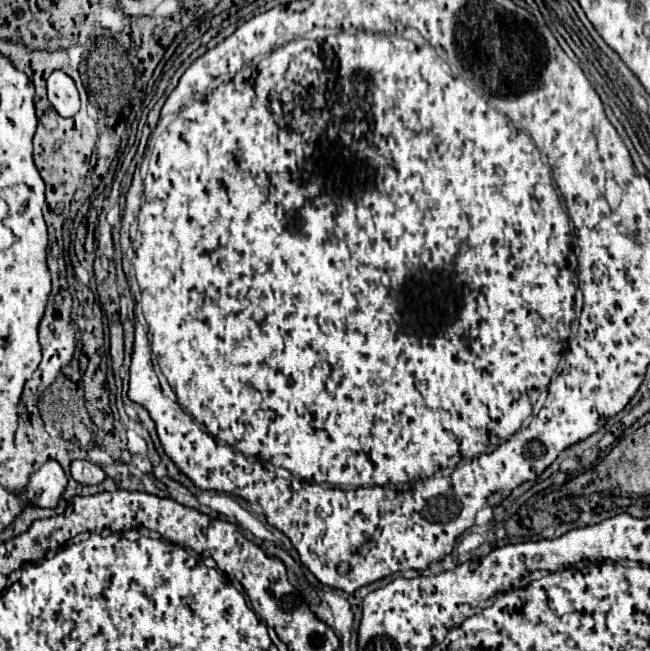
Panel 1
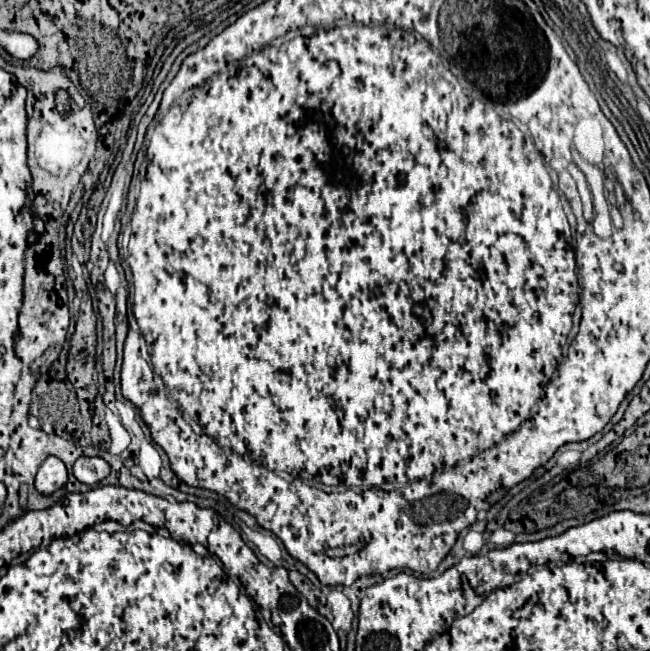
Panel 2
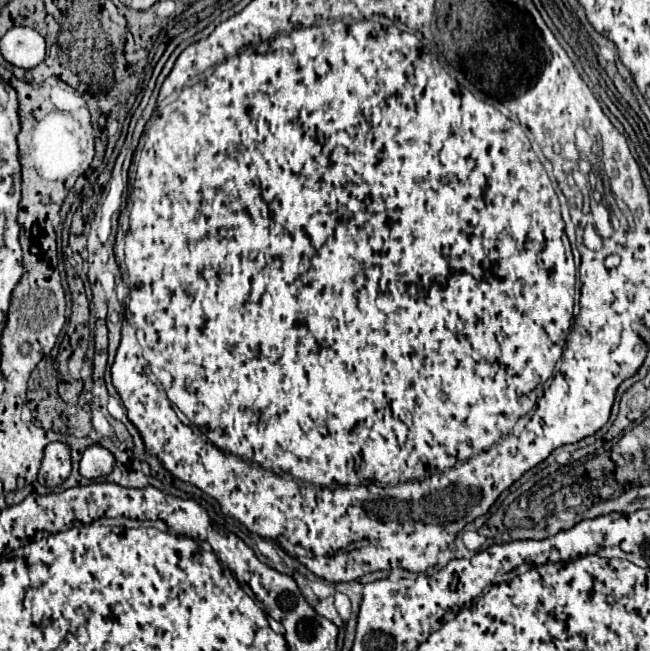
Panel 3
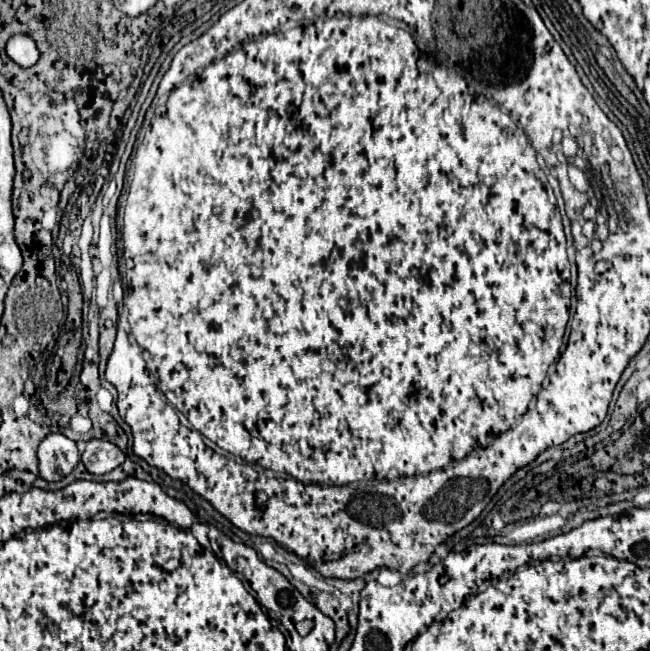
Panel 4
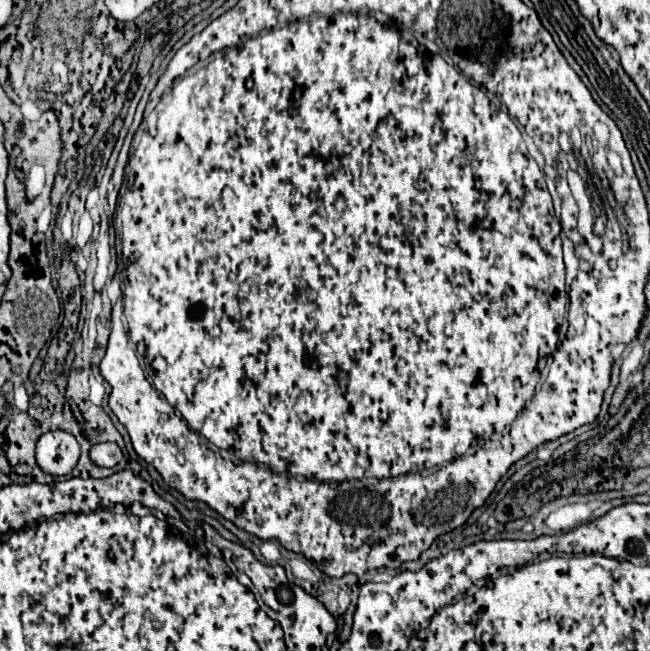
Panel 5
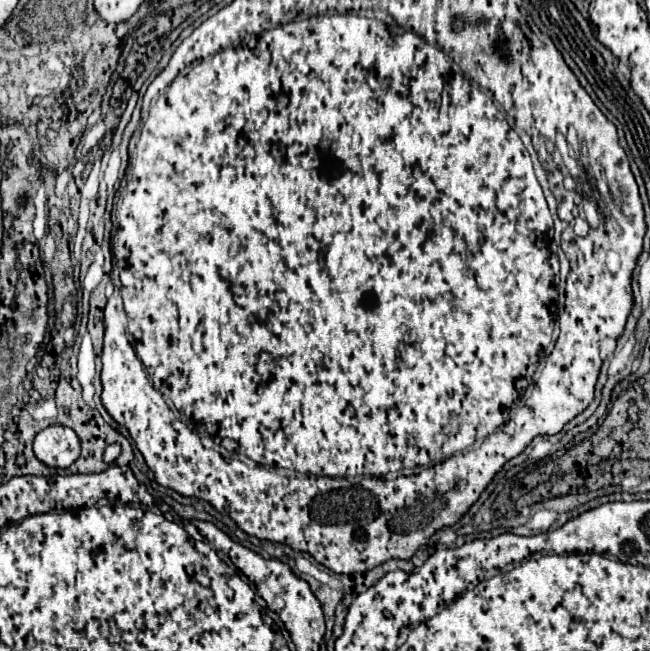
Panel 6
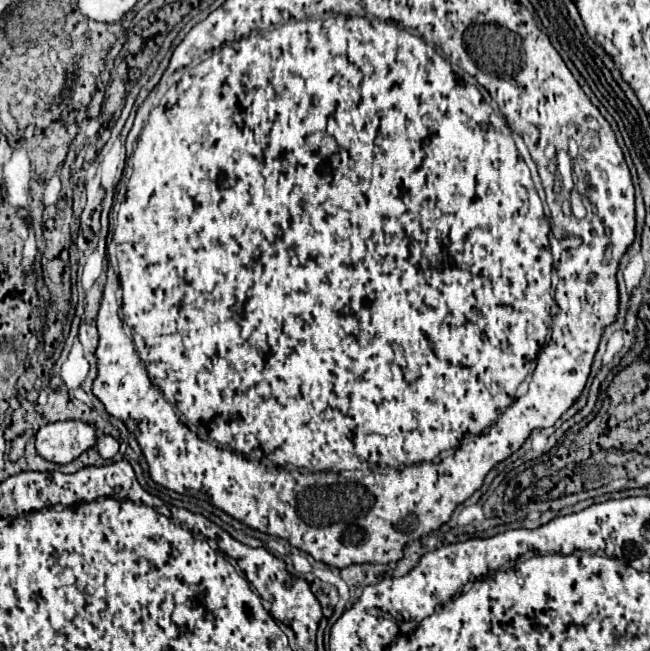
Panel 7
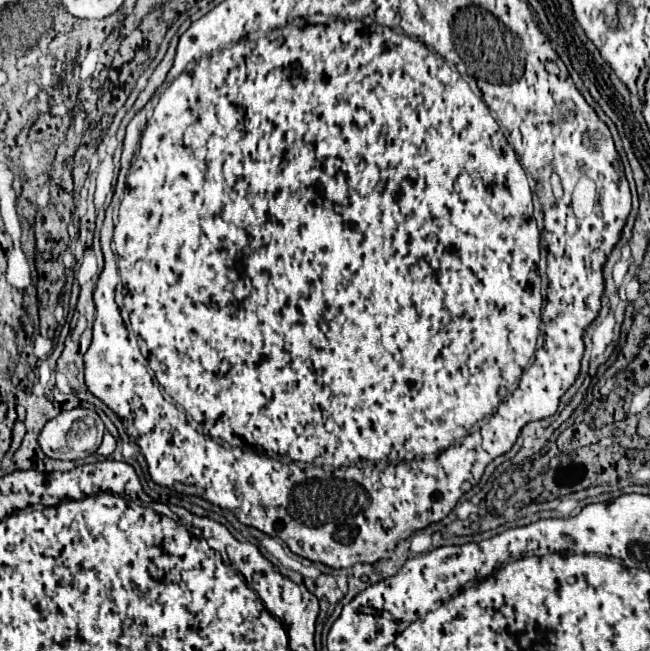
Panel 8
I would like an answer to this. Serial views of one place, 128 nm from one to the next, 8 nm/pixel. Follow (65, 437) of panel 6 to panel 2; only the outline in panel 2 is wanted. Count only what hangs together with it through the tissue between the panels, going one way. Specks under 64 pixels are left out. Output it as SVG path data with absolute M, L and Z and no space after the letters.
M56 456L46 458L36 476L36 490L44 496L50 496L56 490L60 490L66 482L68 482L68 472L62 460Z

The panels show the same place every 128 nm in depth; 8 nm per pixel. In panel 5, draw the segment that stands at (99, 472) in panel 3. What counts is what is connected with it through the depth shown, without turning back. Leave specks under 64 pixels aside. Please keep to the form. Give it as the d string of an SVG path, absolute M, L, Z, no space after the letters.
M100 442L90 448L90 460L102 468L114 468L122 460L122 450L114 442Z

